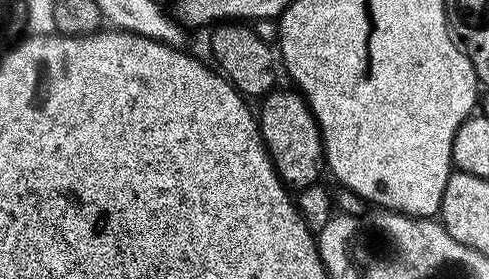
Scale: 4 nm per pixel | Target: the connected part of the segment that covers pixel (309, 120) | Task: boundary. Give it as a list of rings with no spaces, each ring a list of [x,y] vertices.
[[[281,87],[264,96],[259,104],[258,127],[282,182],[295,191],[317,183],[325,171],[324,147],[318,123],[304,96],[295,89],[285,91]]]

